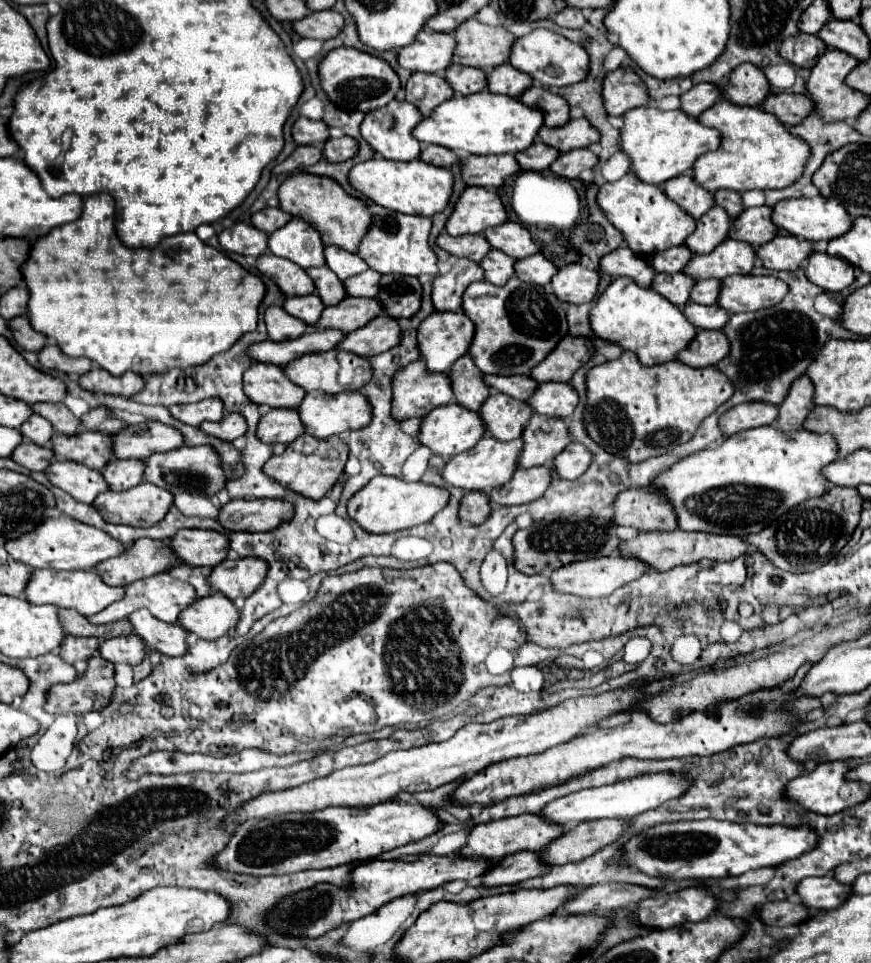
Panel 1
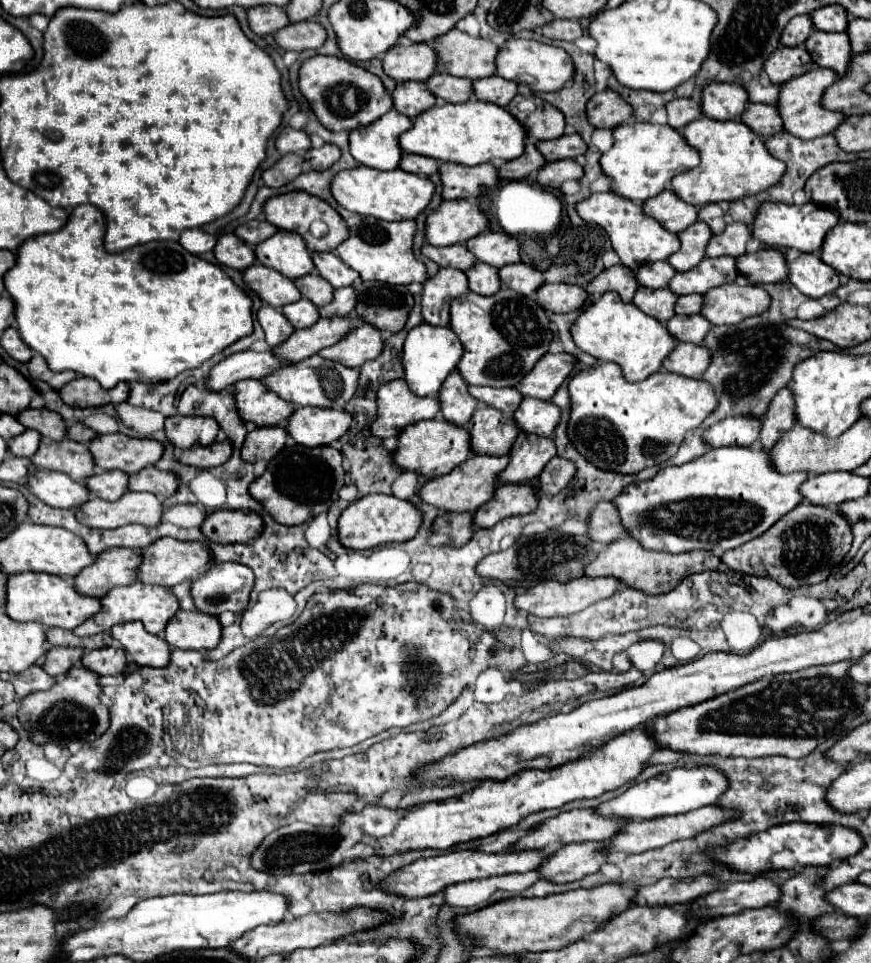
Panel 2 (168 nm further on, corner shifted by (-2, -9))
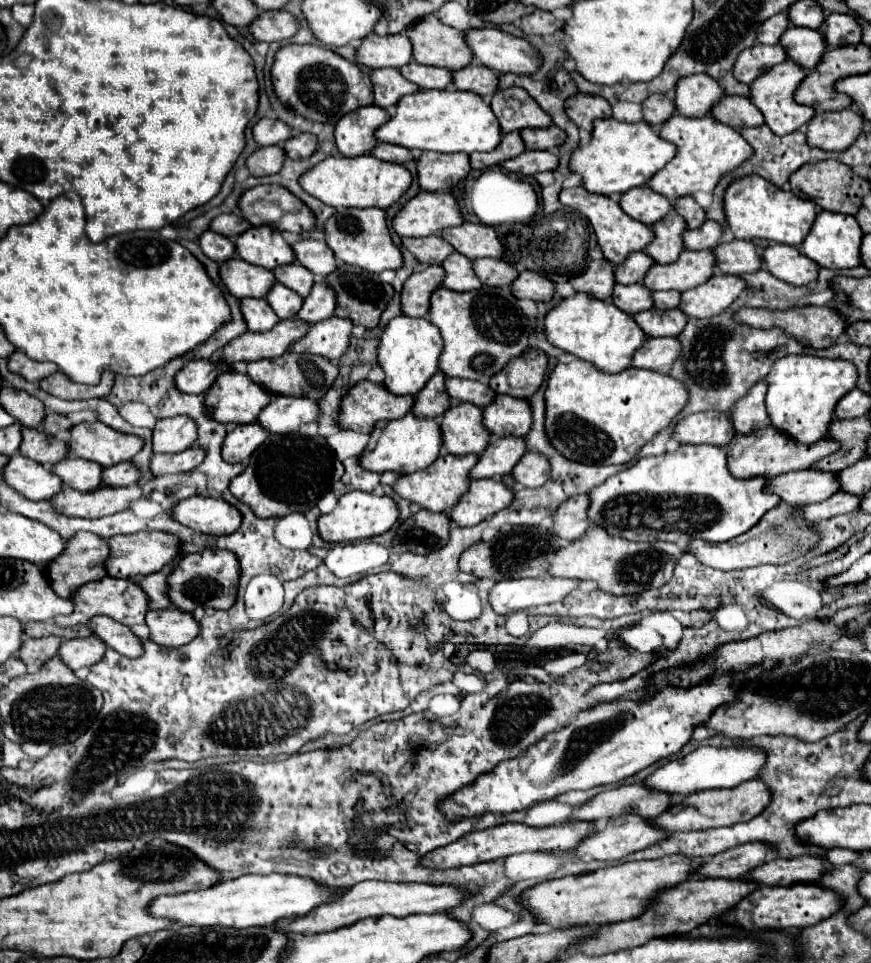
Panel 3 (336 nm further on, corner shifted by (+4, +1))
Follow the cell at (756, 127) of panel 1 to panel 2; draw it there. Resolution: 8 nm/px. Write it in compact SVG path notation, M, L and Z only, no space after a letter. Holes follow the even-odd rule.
M711 118L693 120L689 126L683 128L683 138L699 152L701 158L697 168L673 176L671 182L673 192L687 204L705 206L721 200L727 202L739 200L743 196L757 194L777 184L785 172L785 164L767 152L763 140L737 120L735 122L731 120L719 122Z

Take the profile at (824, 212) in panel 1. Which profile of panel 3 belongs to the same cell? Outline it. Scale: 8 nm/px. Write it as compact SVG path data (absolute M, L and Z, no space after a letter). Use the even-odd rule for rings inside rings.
M745 176L745 178L735 180L727 188L725 214L727 214L727 224L731 232L735 234L735 238L741 238L741 240L765 238L765 240L775 240L781 244L799 246L809 234L813 220L817 218L817 204L811 200L799 198L793 192L775 188L771 182L759 176Z

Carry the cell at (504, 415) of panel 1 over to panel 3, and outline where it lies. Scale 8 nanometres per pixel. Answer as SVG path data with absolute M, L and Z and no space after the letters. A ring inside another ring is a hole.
M461 402L453 404L441 418L443 446L451 454L483 454L491 432L483 426L483 408Z

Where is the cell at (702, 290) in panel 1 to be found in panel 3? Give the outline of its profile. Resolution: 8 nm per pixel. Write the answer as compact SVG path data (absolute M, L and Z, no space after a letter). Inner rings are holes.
M677 290L653 292L653 302L655 302L655 308L661 308L661 310L677 308L679 302L681 302L681 292L677 292Z

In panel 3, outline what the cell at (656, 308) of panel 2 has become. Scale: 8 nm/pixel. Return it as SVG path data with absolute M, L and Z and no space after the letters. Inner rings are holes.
M617 284L613 292L613 304L627 314L651 310L653 308L651 290L647 290L643 284L629 284L629 286Z

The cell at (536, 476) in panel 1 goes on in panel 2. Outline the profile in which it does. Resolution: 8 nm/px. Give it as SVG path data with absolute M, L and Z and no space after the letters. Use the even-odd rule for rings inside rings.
M501 484L497 494L473 514L477 528L491 528L507 516L529 514L537 508L537 492L529 484Z

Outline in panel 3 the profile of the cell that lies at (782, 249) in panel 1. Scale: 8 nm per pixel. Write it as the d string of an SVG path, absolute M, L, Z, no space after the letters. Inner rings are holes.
M731 240L719 244L713 252L717 256L717 268L725 274L743 276L749 272L757 272L763 266L755 244L749 240Z

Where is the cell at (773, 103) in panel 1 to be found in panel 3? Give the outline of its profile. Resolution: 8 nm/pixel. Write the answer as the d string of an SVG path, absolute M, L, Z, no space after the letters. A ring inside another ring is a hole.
M725 96L719 104L713 106L711 112L719 122L733 126L735 130L751 128L751 126L763 126L765 118L759 108L745 96Z

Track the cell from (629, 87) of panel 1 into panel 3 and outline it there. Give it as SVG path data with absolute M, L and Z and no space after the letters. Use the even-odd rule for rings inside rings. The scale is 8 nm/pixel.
M575 94L567 100L565 110L569 118L585 130L593 130L597 118L611 118L611 104L595 94Z

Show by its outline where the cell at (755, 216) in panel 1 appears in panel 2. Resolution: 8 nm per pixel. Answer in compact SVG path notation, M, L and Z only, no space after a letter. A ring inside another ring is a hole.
M733 222L729 224L723 234L719 236L711 236L705 254L709 258L717 258L717 256L741 256L745 254L745 244L751 240L751 228L747 224L741 222Z

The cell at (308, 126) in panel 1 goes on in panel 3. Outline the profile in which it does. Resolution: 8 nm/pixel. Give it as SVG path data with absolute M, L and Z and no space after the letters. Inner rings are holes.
M261 118L253 126L253 138L259 142L259 146L273 146L273 144L285 144L291 138L291 128L283 120L273 118Z

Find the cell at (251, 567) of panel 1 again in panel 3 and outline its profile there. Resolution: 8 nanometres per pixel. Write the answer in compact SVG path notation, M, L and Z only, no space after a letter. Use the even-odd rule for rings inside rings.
M205 548L197 554L185 554L175 570L169 574L169 598L173 606L193 612L197 606L229 610L237 600L237 586L241 576L241 564L233 552L219 552Z

